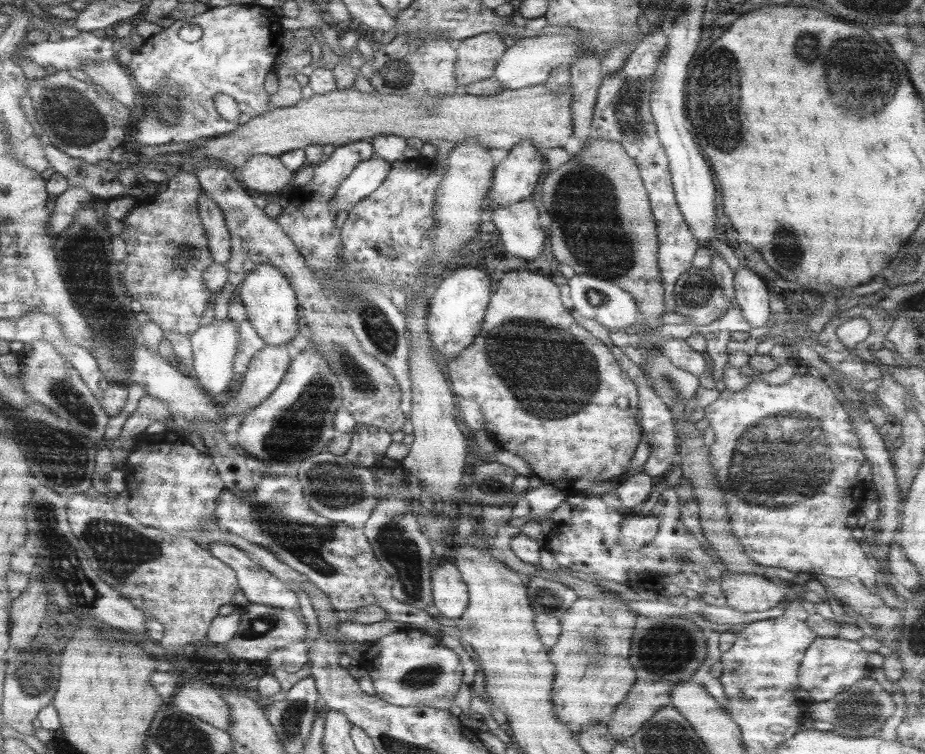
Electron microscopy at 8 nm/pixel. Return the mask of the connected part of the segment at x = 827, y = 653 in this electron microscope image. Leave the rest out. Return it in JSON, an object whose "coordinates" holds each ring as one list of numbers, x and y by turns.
{"coordinates":[[816,637,806,649,798,669,798,686,808,692,814,703,824,703,852,685,869,681,868,660,859,641,839,637]]}

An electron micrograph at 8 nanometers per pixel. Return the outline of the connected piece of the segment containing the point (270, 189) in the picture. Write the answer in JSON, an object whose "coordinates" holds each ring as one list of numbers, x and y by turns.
{"coordinates":[[257,155,235,170,236,179,245,188,276,198,292,188,294,171,288,170,279,157]]}

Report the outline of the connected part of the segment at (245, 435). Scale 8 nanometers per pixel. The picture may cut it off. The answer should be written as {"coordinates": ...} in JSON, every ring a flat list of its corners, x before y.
{"coordinates":[[308,345,303,352,291,360,285,378,273,394,270,394,270,397,266,398,260,406,244,414,245,417,236,432,233,444,257,460,264,460,264,464,273,465,278,462,298,464,298,460,306,460,306,457,326,450,326,444,338,434,333,422,336,411,342,406,341,403,342,390,339,376,330,370,330,364,326,358,322,358,322,354,314,352,312,346]]}

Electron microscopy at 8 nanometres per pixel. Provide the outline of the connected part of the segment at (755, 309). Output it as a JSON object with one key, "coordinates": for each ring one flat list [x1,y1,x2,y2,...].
{"coordinates":[[746,267,735,271,734,275,735,304,750,328,766,326,770,318,769,293,771,290,757,272]]}

